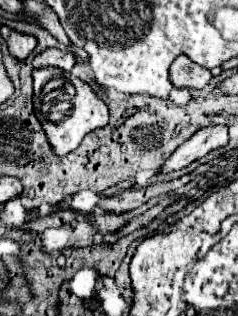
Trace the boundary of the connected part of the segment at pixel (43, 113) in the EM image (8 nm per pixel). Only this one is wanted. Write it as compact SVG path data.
M49 68L33 70L33 110L35 110L37 120L43 126L43 132L53 148L53 154L65 156L73 152L89 132L107 126L109 110L105 102L95 96L95 92L89 88L87 82L63 70L51 72L45 80L45 70Z

